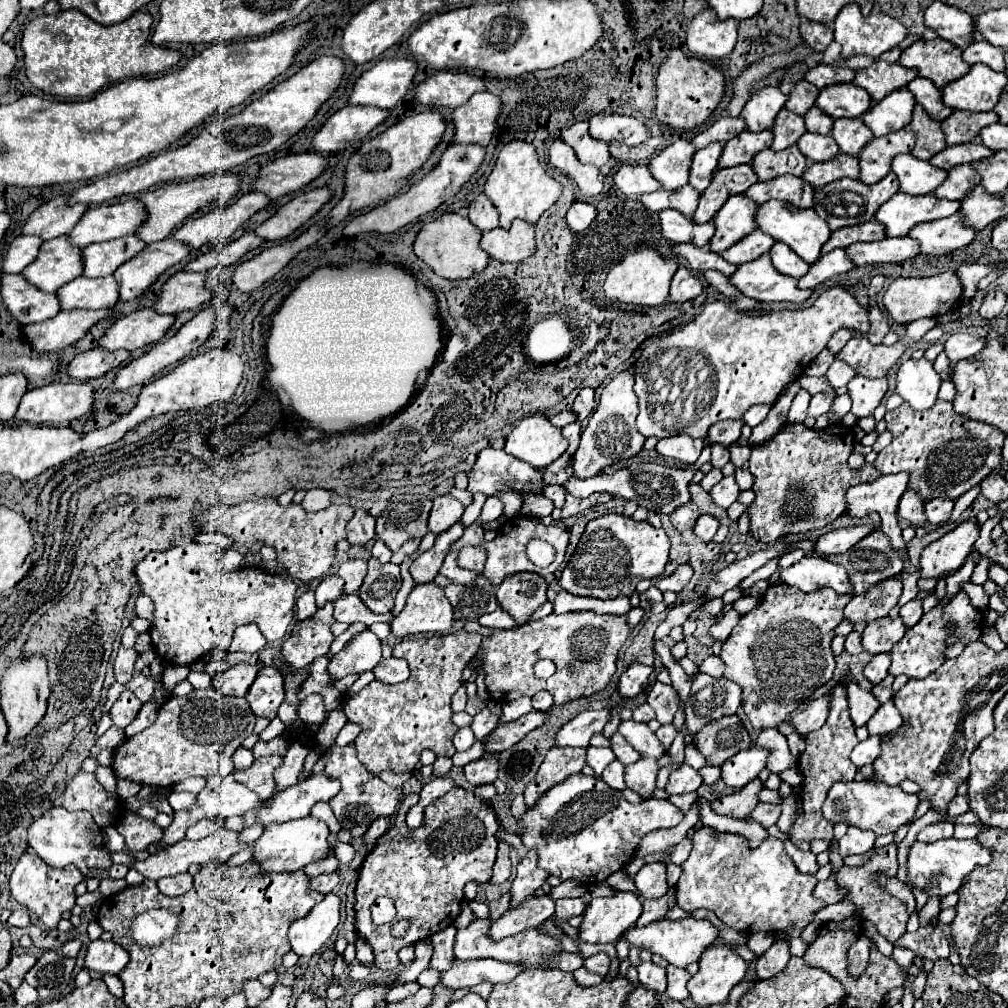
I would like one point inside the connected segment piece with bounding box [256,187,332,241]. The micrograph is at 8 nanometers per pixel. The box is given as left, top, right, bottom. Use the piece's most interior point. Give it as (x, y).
(293, 215)

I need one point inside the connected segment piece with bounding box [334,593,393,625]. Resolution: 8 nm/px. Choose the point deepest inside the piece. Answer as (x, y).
(349, 608)

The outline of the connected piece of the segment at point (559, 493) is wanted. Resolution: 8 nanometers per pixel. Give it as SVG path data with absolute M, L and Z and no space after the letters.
M561 485L546 486L542 494L554 503L555 508L561 509L563 507L565 503L565 490Z

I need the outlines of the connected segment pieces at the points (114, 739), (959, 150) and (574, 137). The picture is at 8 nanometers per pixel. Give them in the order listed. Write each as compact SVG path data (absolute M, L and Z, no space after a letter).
M110 727L96 743L94 743L94 747L90 749L90 757L92 759L96 759L98 757L98 753L102 751L102 749L114 749L120 741L124 739L124 731L120 731L120 729L114 729L114 727Z
M972 141L972 143L962 143L962 145L956 145L956 147L946 147L942 153L938 153L930 159L930 165L950 171L956 165L980 161L980 159L986 159L986 157L992 157L992 155L994 155L992 149L988 149L980 141Z
M580 121L580 123L570 125L568 129L562 131L562 137L560 139L566 141L574 149L576 157L582 163L592 163L596 167L602 167L610 159L608 143L604 143L600 139L594 139L588 133L588 121Z

